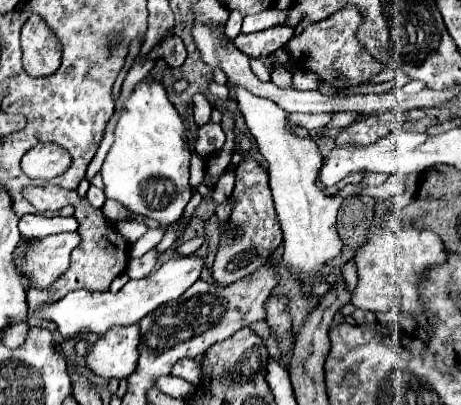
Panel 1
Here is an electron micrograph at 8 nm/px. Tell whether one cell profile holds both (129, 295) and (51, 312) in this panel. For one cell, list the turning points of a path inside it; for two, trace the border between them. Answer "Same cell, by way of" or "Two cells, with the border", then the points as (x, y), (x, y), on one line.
Same cell, by way of (89, 312)

